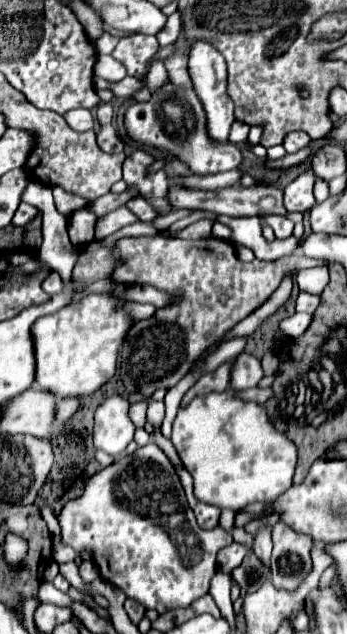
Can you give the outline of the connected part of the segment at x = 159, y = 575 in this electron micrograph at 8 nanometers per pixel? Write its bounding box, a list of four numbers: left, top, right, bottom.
[57,442,233,612]

